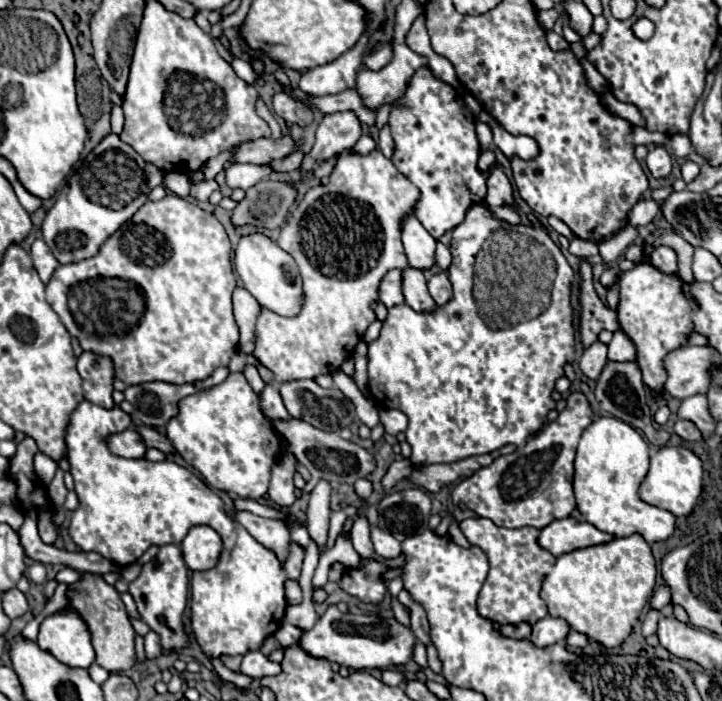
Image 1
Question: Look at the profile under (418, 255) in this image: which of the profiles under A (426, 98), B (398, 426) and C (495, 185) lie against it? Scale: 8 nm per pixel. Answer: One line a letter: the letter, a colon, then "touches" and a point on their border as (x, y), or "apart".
A: touches (424, 227)
B: apart
C: apart

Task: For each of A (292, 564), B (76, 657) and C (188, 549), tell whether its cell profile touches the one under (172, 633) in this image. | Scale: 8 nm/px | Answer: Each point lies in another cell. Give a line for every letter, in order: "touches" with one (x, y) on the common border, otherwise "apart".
A: touches (189, 584)
B: apart
C: touches (183, 559)

